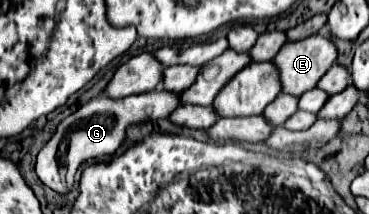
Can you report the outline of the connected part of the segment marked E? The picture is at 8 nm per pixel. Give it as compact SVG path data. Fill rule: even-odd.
M321 34L299 42L287 42L273 58L281 72L283 92L301 96L303 92L315 88L319 78L323 78L323 74L337 62L337 56L337 46Z

